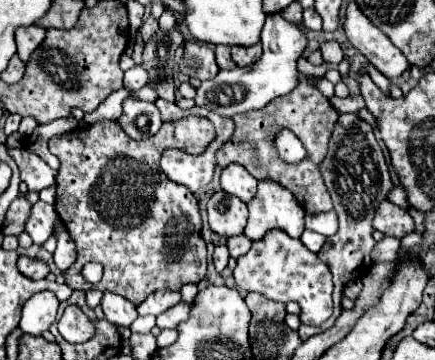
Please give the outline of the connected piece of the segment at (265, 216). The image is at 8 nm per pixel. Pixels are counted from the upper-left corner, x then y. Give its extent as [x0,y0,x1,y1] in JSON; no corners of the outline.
[245,180,305,240]

